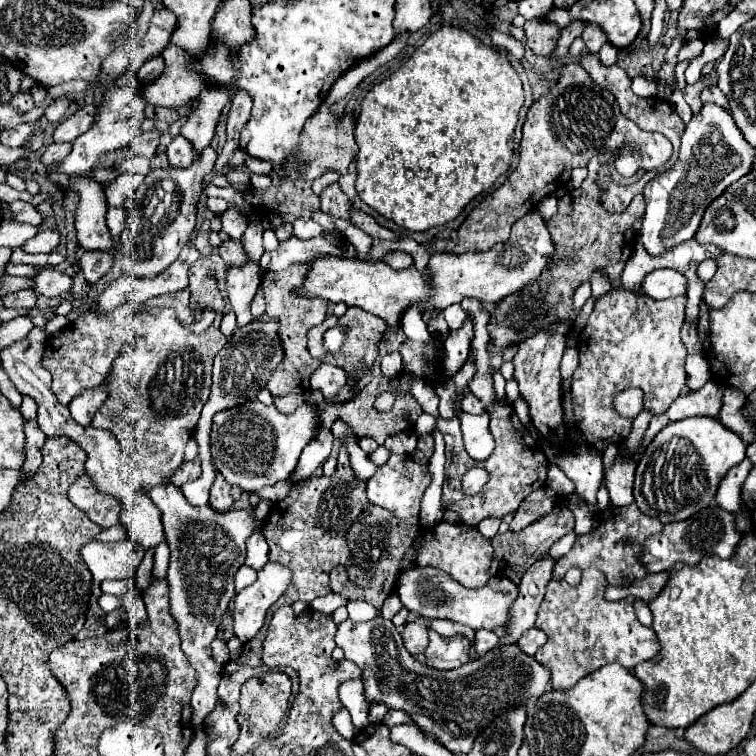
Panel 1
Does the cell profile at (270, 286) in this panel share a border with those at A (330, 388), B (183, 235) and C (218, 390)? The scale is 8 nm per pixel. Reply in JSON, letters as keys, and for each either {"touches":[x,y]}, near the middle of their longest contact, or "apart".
{"A":{"touches":[312,374]},"B":"apart","C":{"touches":[279,343]}}

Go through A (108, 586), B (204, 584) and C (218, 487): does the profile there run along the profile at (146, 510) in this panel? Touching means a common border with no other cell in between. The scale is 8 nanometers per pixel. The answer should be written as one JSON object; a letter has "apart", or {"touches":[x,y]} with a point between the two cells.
{"A":"apart","B":{"touches":[159,515]},"C":"apart"}

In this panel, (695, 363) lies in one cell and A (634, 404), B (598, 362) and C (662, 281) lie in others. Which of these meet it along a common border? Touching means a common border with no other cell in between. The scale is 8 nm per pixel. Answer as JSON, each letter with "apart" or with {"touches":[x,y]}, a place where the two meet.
{"A":"apart","B":{"touches":[686,372]},"C":"apart"}

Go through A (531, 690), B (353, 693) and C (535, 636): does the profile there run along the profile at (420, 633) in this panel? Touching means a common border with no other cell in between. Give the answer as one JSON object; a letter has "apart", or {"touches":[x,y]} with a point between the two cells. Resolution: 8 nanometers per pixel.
{"A":{"touches":[404,644]},"B":"apart","C":"apart"}

